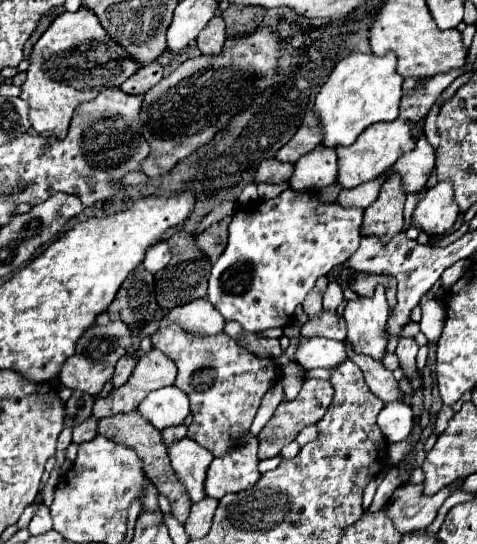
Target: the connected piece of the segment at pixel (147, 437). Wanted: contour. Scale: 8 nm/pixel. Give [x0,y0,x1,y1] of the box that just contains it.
[99,410,193,524]

